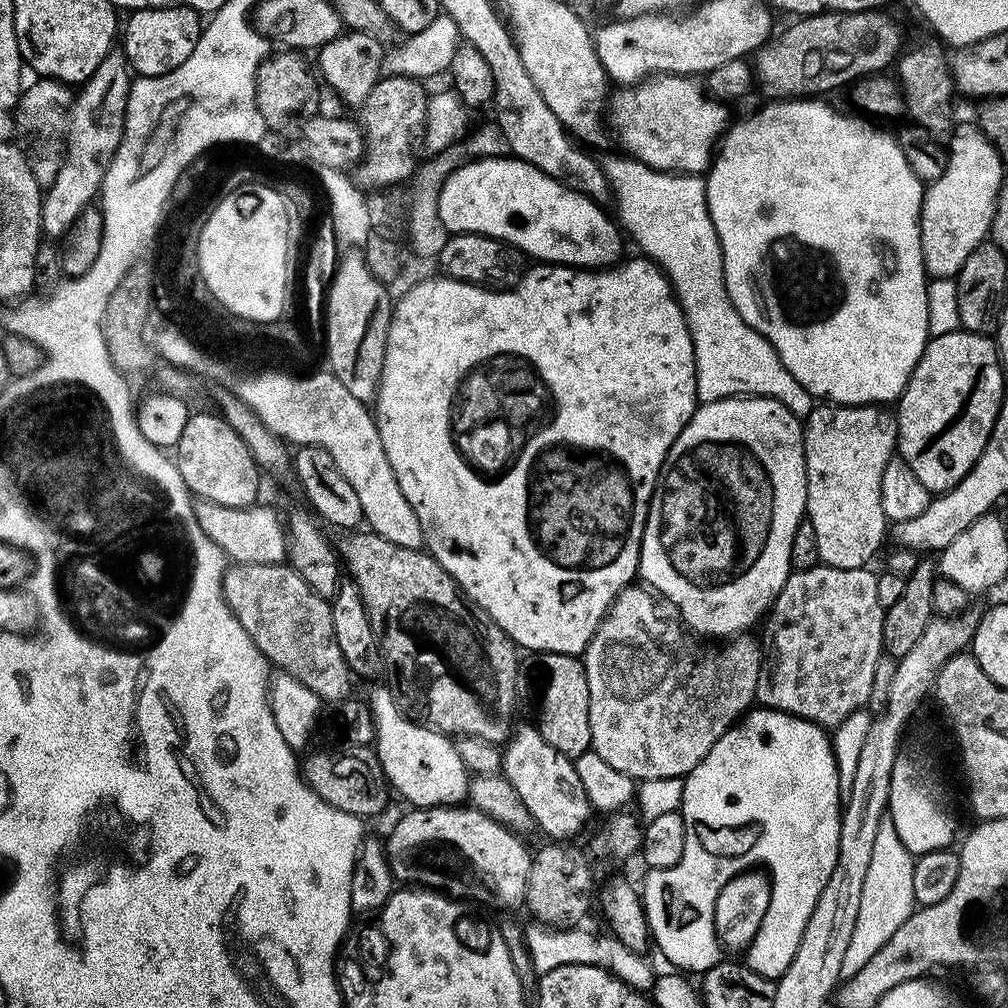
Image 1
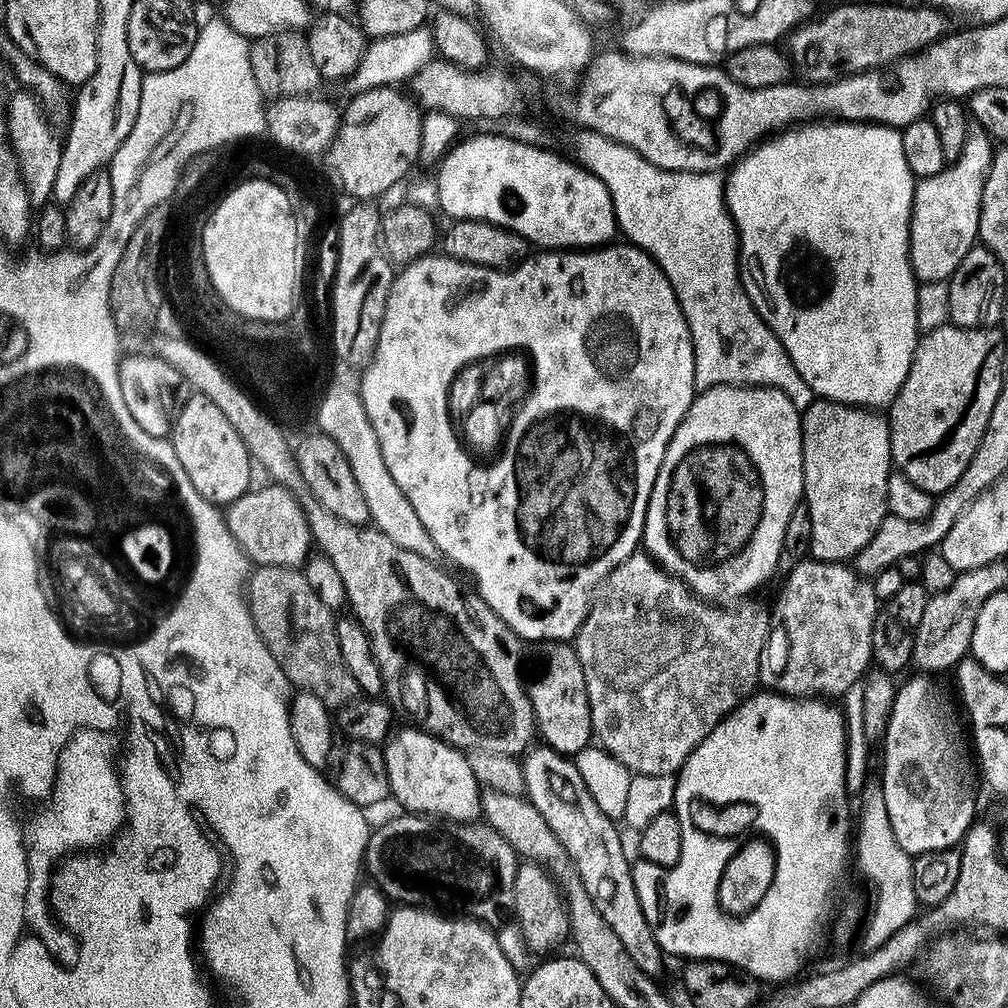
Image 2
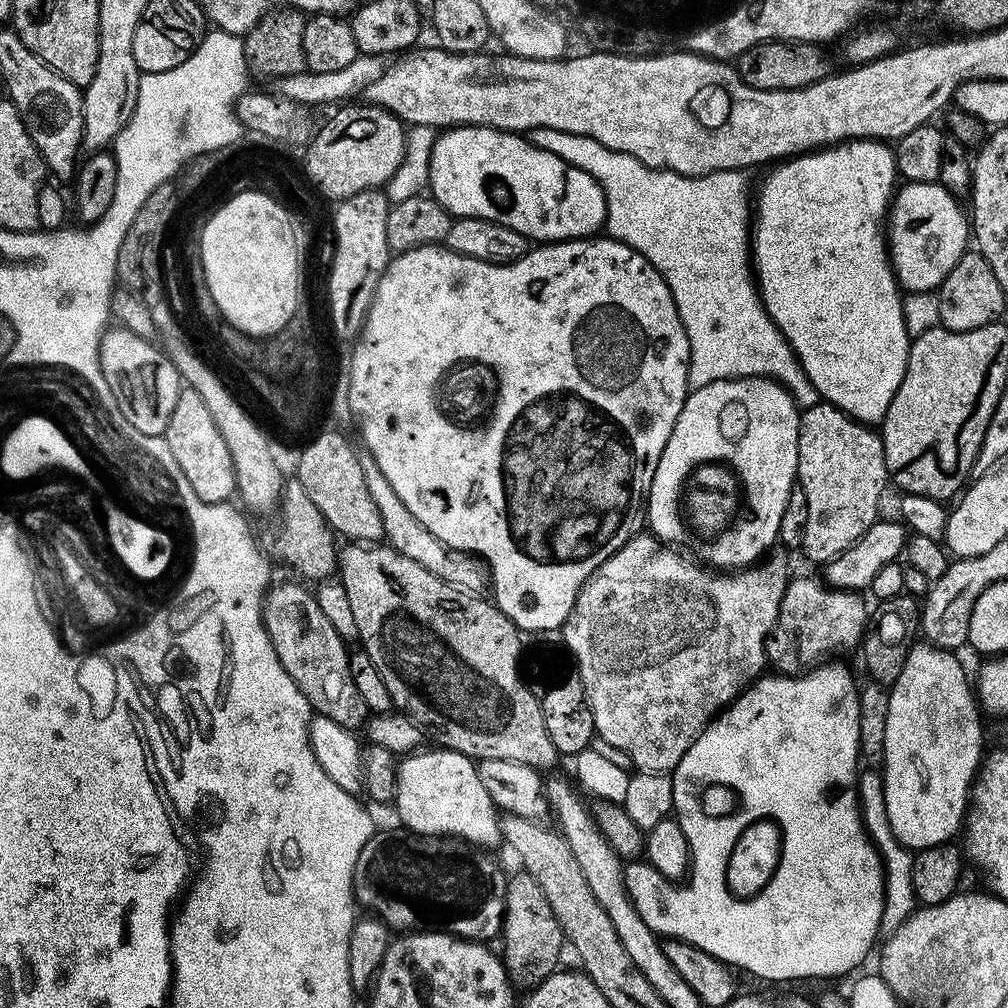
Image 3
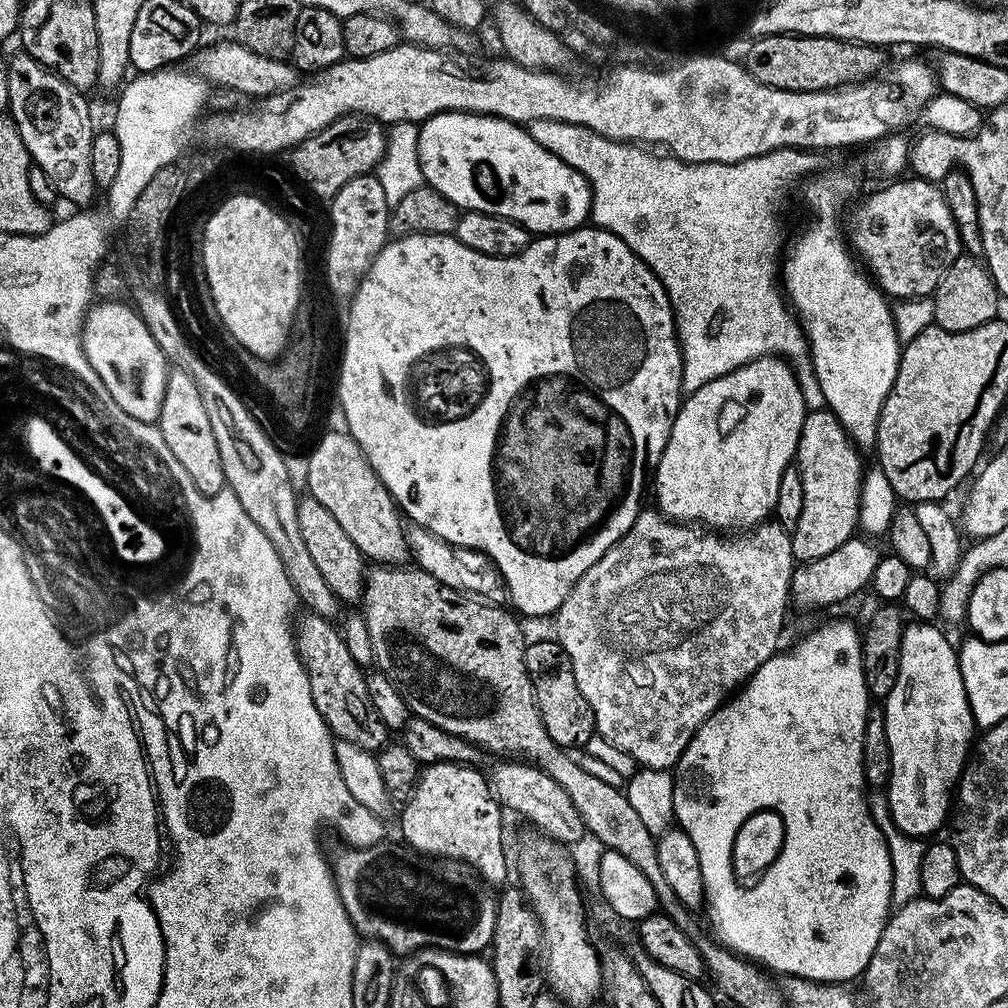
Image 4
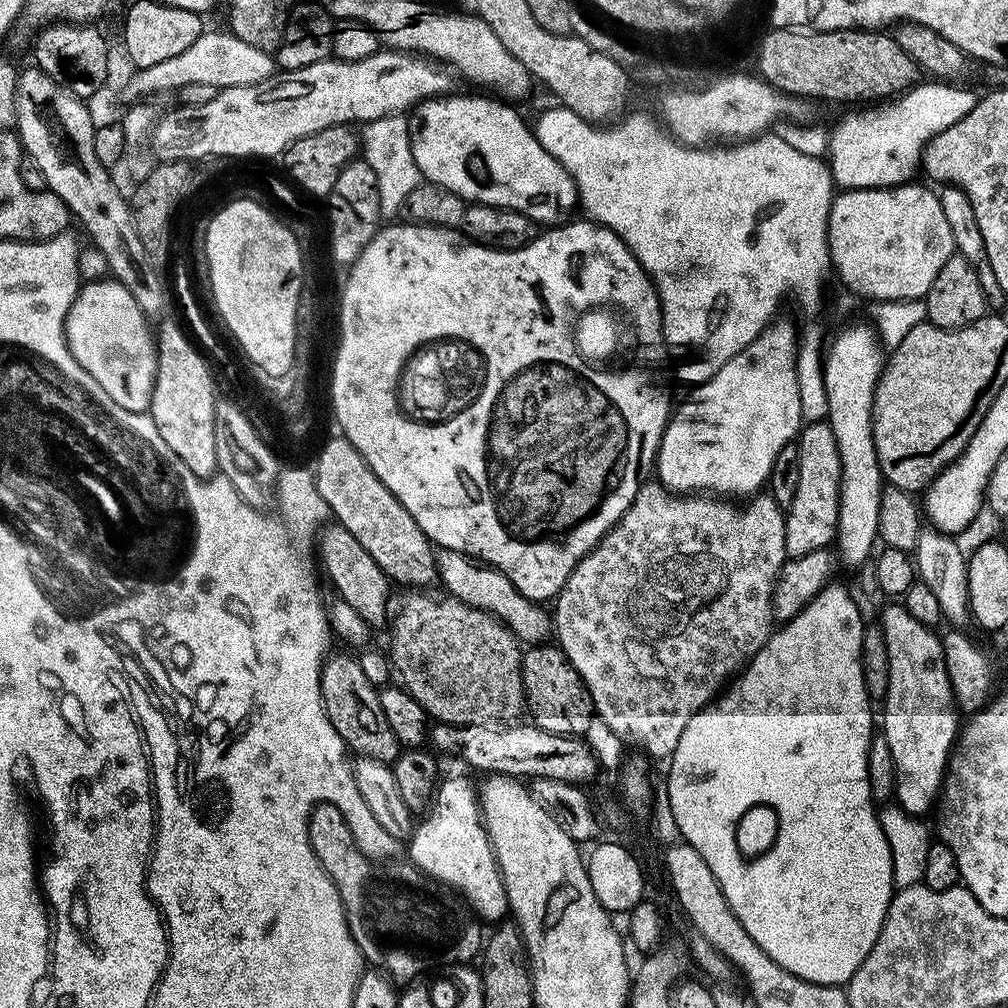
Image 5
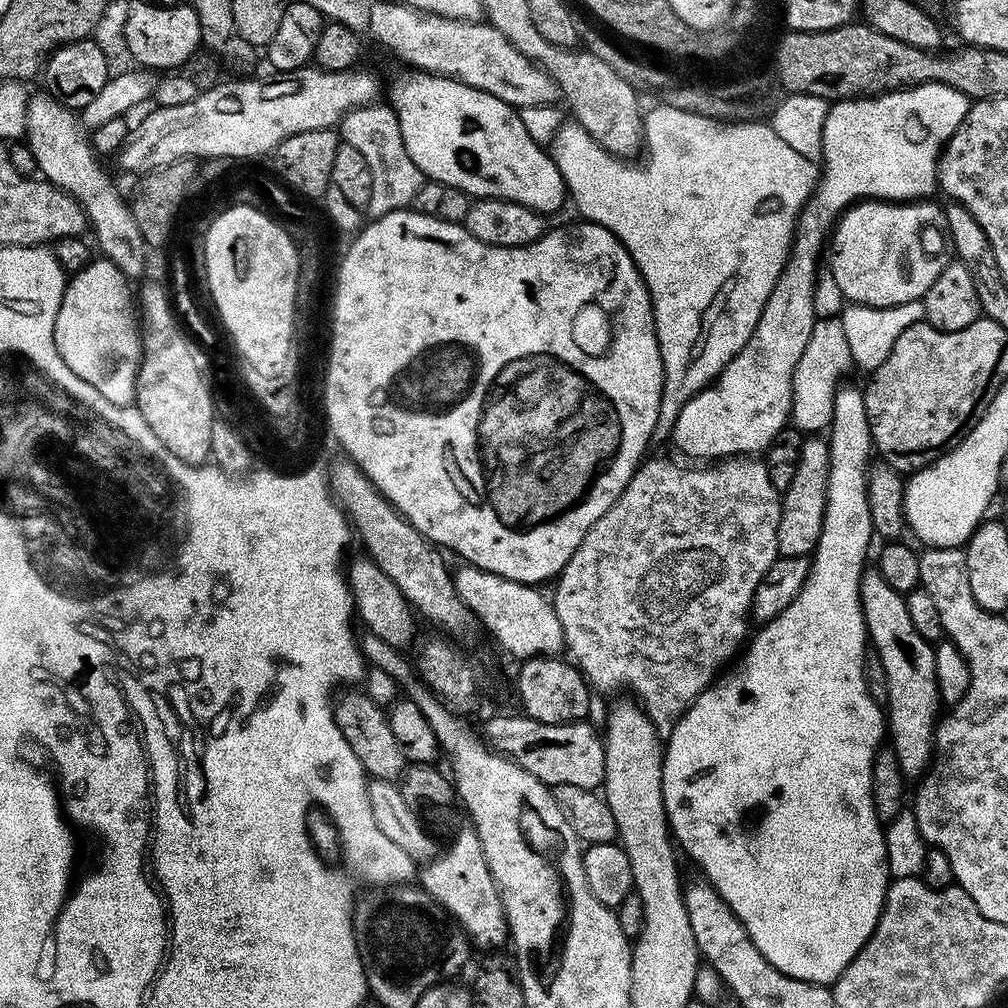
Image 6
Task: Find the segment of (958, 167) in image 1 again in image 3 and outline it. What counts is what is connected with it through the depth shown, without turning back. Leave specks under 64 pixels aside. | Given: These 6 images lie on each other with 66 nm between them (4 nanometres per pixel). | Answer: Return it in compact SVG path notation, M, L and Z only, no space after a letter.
M908 182L895 193L886 217L886 243L896 283L905 293L939 289L946 274L969 251L970 220L960 204L938 182Z

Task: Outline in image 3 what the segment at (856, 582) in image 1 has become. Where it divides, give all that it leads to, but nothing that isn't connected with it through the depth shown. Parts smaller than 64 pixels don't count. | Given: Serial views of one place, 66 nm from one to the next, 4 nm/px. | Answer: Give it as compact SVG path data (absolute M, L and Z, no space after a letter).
M800 576L797 580L796 577L789 579L780 607L780 620L796 631L796 652L805 660L805 665L812 666L827 661L835 657L832 656L835 652L848 652L861 643L870 615L870 608L864 605L864 598L859 592L845 592L843 588L831 587L820 578L815 580L812 576Z

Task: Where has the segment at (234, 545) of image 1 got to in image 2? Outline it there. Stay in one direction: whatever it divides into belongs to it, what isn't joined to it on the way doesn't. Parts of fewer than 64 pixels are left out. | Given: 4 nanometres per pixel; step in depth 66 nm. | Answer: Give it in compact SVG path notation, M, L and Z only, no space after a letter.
M269 483L267 487L250 490L242 498L227 505L228 529L253 565L299 569L314 548L306 514L298 498L294 498L288 488L274 483Z

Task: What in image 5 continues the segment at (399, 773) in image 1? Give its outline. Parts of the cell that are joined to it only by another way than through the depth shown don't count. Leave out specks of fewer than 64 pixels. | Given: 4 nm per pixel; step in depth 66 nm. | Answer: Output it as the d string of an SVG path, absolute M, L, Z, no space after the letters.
M452 776L449 780L442 781L441 784L439 781L435 785L434 795L430 801L431 808L432 813L421 824L419 821L410 833L410 839L406 844L407 859L415 864L425 876L431 876L445 888L451 888L453 892L463 897L468 907L481 921L503 921L510 912L508 895L504 889L504 879L500 877L500 867L496 861L488 831L484 829L484 817L480 810L477 785L475 783L472 785L464 776Z

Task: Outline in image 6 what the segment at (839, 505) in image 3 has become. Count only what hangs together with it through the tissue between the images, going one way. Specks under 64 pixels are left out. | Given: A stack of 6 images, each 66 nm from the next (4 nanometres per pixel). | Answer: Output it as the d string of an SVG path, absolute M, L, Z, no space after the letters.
M812 434L807 437L802 446L802 454L798 458L798 470L790 481L790 486L782 494L780 501L780 517L778 518L778 553L780 556L811 557L816 551L816 543L822 534L822 524L826 514L826 486L830 470L830 450L827 439Z

